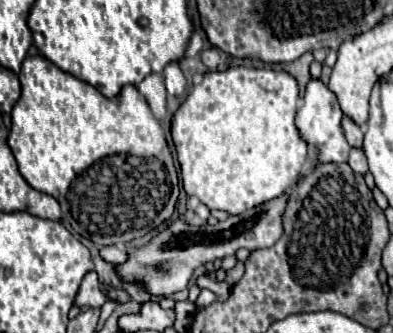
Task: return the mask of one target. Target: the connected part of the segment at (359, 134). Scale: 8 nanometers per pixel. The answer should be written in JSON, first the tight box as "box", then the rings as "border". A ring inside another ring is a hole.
{"box":[341,115,363,147],"border":[[[343,115],[341,129],[343,129],[345,139],[347,139],[347,143],[351,147],[361,147],[361,143],[363,143],[363,131],[361,131],[361,127],[357,123],[353,123],[353,119],[349,119],[347,115]]]}

